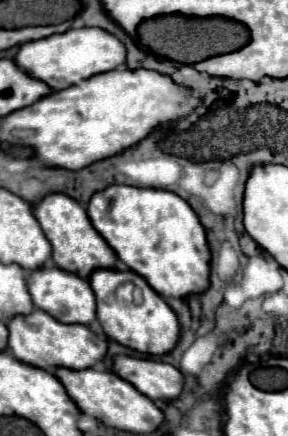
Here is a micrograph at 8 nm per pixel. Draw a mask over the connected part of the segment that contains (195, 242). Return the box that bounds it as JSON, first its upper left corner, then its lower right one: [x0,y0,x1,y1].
[88,185,210,297]

